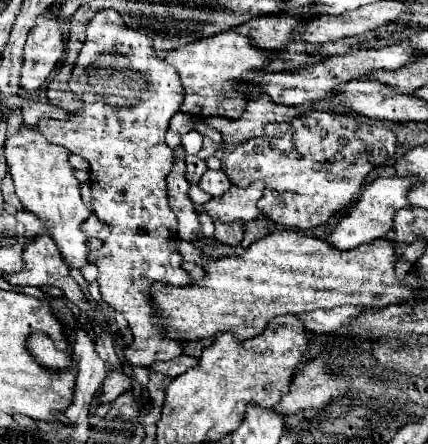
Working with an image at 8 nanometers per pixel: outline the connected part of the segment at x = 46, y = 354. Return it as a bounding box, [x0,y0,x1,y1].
[28,334,66,370]

